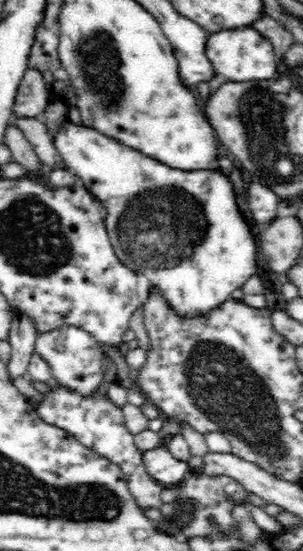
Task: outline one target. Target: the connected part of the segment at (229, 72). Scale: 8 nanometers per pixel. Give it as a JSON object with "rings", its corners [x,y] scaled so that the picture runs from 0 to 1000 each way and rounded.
{"rings":[[[828,47],[729,51],[729,56],[693,60],[683,65],[677,102],[703,116],[710,132],[776,149],[828,143],[911,145],[914,122],[927,118],[888,71],[875,71]]]}

